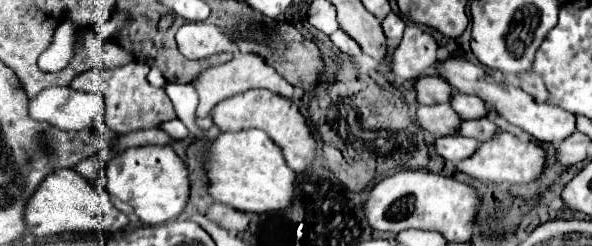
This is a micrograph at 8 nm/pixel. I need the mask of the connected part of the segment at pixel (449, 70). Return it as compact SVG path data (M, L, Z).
M449 56L445 60L439 60L437 72L439 72L439 78L443 78L447 84L451 84L457 92L479 96L481 100L487 102L487 106L495 108L505 120L509 120L511 124L515 124L521 130L525 130L527 134L531 134L537 142L557 146L559 142L563 142L567 136L571 136L575 132L575 116L571 112L563 112L563 108L559 108L555 104L539 104L533 96L523 92L519 86L509 86L505 82L497 82L481 66L475 66L461 56Z

